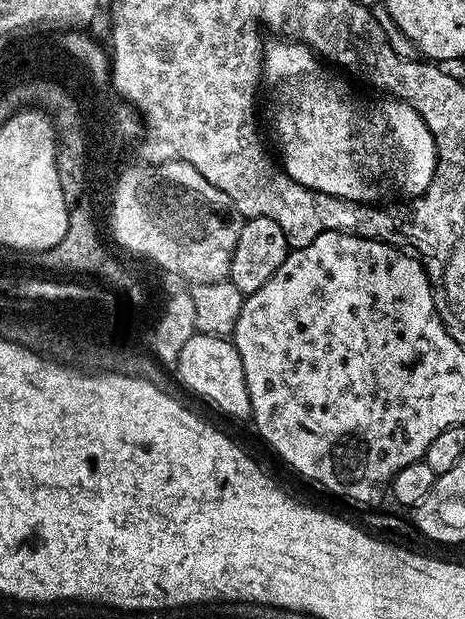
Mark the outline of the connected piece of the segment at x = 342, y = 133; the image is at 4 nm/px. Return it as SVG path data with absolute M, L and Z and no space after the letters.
M273 40L263 50L263 82L273 89L277 101L277 142L281 145L279 162L285 174L309 190L330 194L352 202L372 203L381 190L394 190L397 194L416 196L425 193L437 167L435 140L427 124L406 102L385 96L373 106L377 118L357 118L357 98L344 82L314 51L301 42Z

